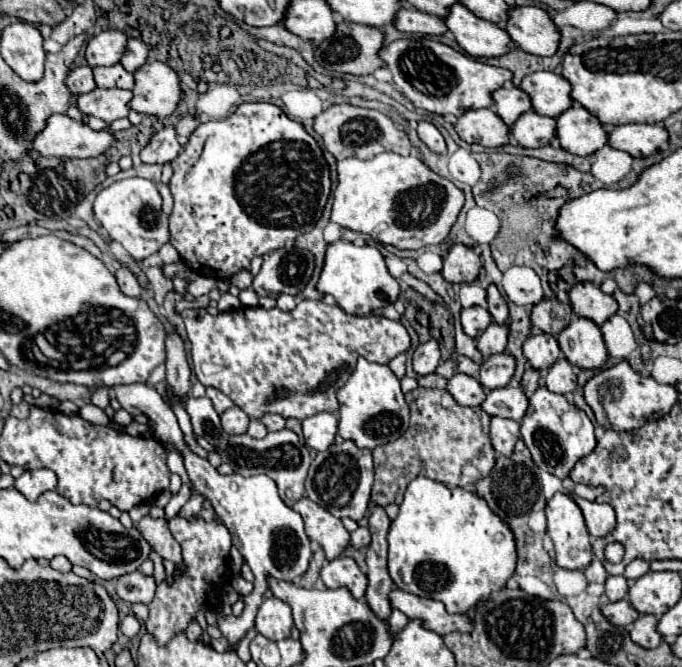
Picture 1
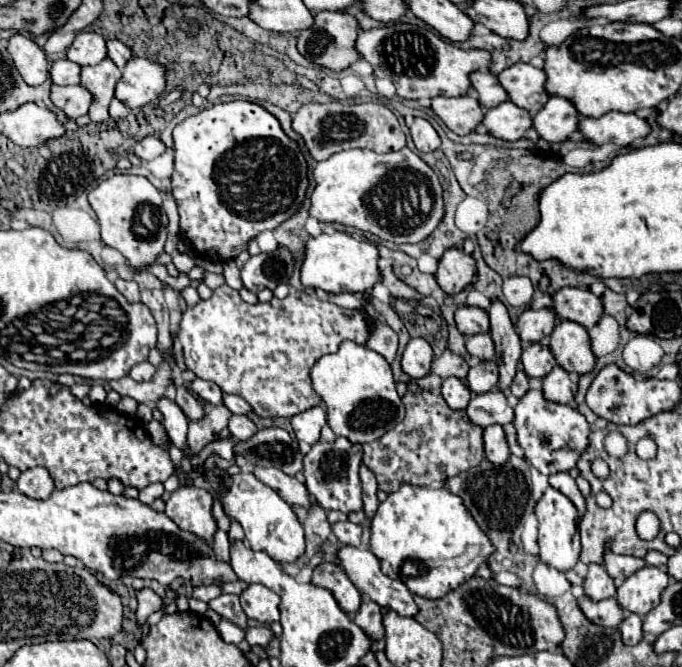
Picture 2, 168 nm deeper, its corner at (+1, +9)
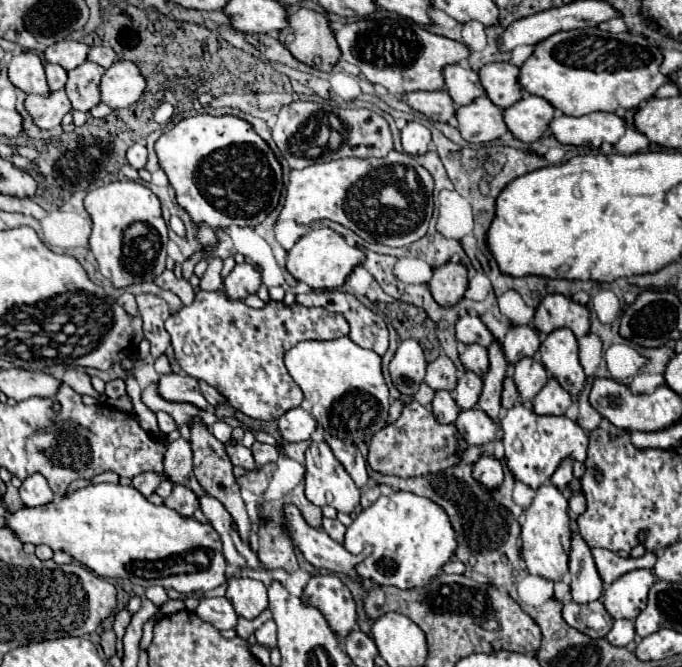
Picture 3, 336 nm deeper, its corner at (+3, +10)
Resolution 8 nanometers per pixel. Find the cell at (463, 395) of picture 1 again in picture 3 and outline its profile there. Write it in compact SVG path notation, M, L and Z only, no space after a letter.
M445 389L435 393L435 399L433 399L431 405L433 405L433 413L435 413L439 423L453 423L457 419L459 411L461 411L459 405L453 401L451 393L445 391Z

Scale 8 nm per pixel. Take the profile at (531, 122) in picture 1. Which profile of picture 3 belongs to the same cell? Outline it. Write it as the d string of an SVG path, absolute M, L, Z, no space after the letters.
M483 95L471 105L457 107L457 129L469 143L489 143L509 131L503 113L501 107L493 105L493 101Z

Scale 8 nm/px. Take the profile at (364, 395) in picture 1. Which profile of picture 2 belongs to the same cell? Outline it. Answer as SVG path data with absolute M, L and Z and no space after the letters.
M351 340L341 342L339 350L321 356L309 370L311 386L327 408L327 424L337 436L365 444L381 438L405 418L405 406L395 390L395 380L387 360Z

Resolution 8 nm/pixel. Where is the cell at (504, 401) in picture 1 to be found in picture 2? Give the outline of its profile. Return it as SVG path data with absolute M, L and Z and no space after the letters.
M499 390L475 394L469 400L469 406L465 412L467 412L469 420L483 430L491 424L505 426L505 424L513 422L513 408L507 404L505 394L499 394Z

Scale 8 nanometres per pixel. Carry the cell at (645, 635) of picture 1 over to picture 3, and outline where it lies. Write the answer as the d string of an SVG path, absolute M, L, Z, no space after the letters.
M617 619L617 621L613 623L613 629L611 629L609 635L607 635L607 641L609 641L611 645L625 647L625 645L629 645L629 643L633 641L633 637L635 637L633 621L629 621L629 619Z

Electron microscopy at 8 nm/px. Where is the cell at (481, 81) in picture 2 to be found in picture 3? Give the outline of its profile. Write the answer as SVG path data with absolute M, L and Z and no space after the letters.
M449 65L445 67L445 85L455 105L469 105L473 97L485 95L477 73L467 65Z

